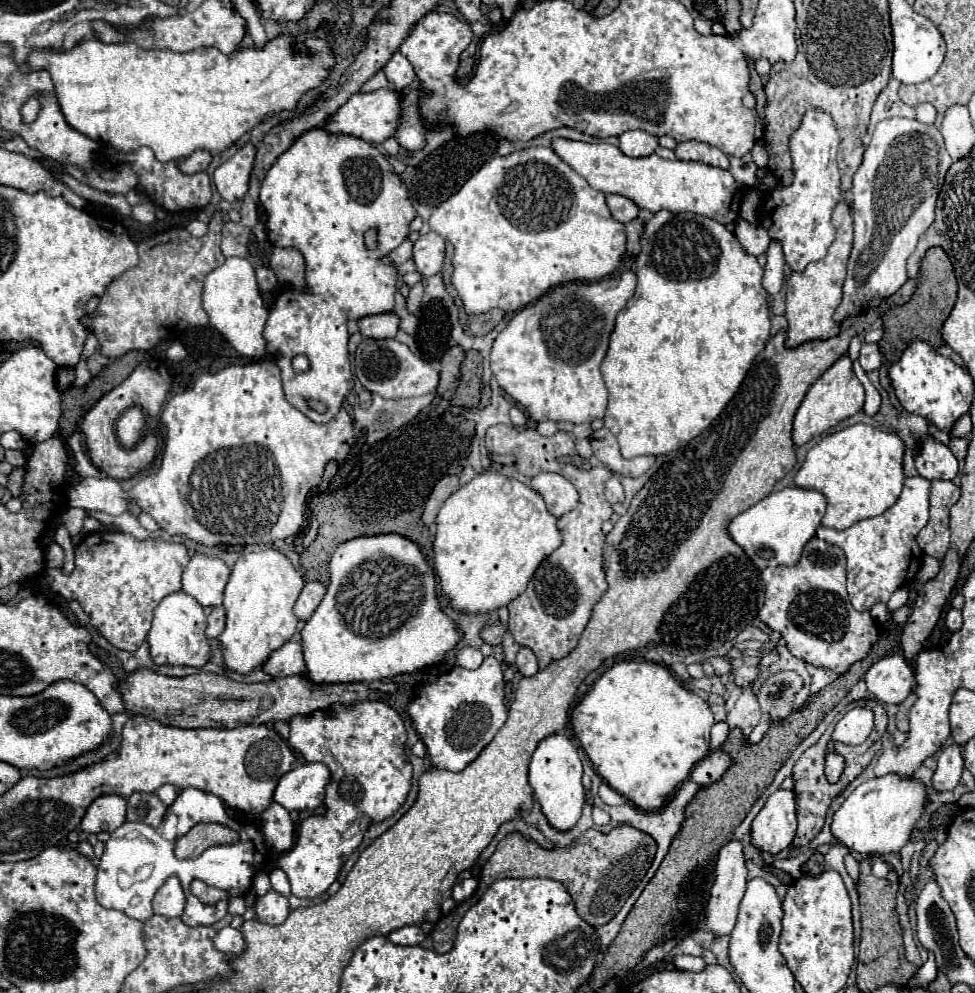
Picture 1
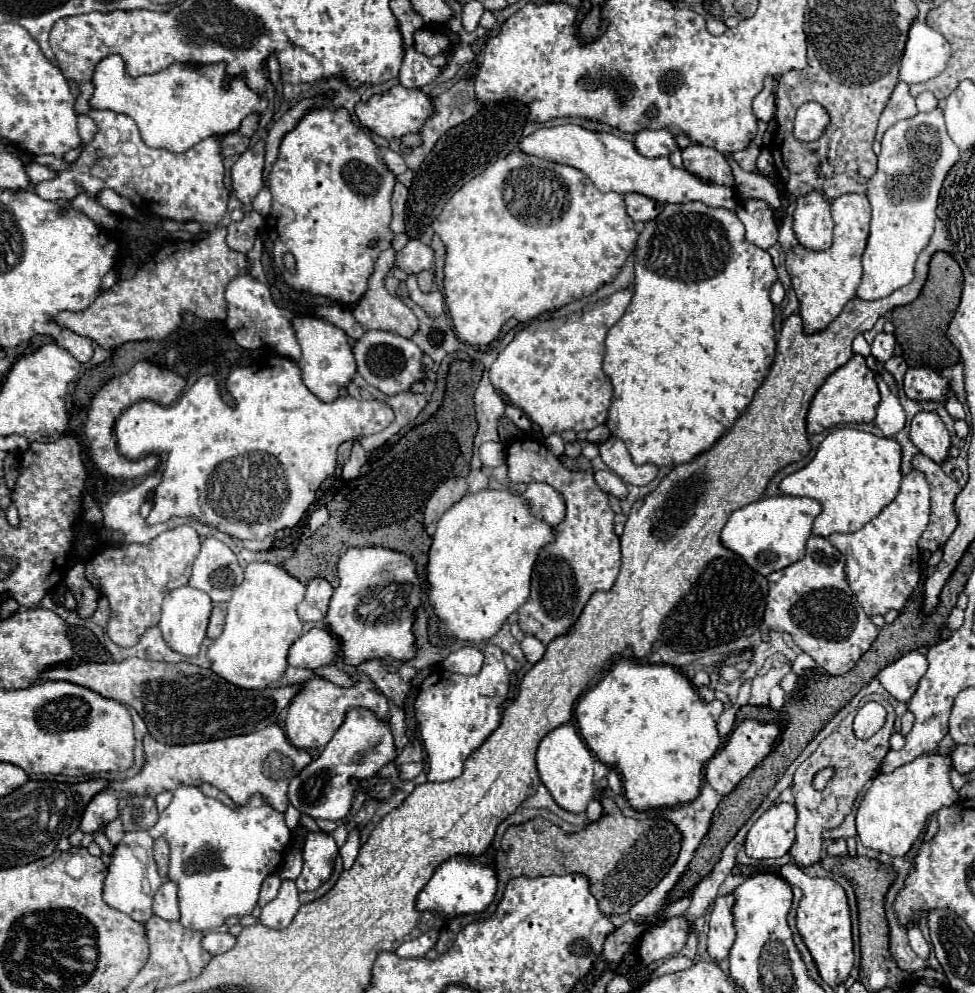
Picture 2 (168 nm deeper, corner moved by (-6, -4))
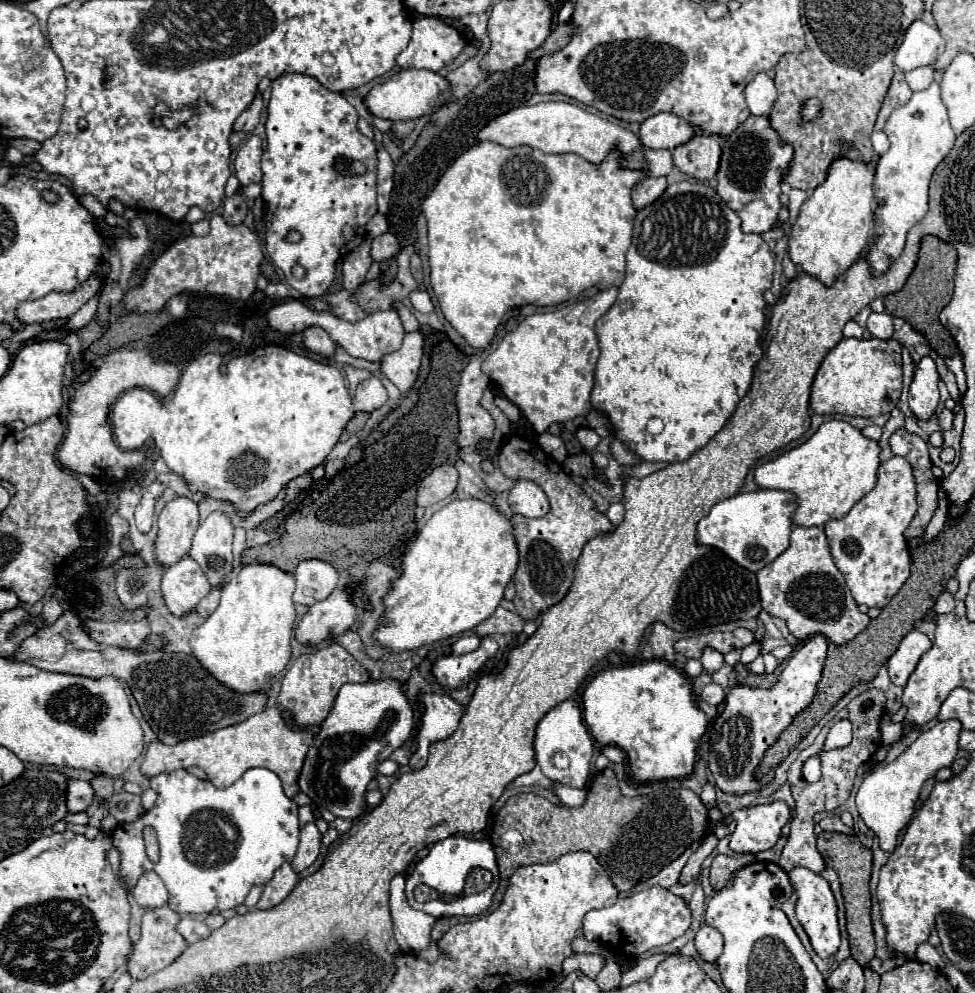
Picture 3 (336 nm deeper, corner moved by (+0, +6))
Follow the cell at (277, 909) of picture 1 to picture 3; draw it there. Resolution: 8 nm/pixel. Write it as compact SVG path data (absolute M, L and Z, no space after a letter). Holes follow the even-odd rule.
M289 862L281 864L275 870L273 878L265 884L265 890L261 894L261 900L257 902L257 908L259 910L267 910L267 908L275 908L277 904L281 904L293 892L297 880L299 880L299 876L291 868L291 864Z

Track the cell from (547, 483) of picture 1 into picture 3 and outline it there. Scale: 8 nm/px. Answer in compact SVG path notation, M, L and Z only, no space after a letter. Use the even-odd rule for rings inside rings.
M519 480L509 492L509 504L513 514L521 514L527 518L541 518L549 512L549 498L539 488L539 484L531 480Z

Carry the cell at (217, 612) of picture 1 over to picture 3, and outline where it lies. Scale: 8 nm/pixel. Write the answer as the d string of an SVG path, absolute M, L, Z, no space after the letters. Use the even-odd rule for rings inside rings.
M213 588L213 590L199 602L197 612L199 612L199 616L207 618L207 616L211 616L211 612L215 612L217 606L219 606L219 588Z

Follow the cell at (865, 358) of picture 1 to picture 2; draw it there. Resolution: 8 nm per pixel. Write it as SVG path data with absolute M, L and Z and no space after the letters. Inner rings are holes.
M879 332L871 344L871 354L879 362L887 362L895 352L895 336L887 332Z

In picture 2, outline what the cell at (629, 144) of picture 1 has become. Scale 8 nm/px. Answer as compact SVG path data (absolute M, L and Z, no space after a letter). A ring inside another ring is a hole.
M641 130L635 136L635 146L645 158L669 156L671 152L679 150L675 136L669 130Z

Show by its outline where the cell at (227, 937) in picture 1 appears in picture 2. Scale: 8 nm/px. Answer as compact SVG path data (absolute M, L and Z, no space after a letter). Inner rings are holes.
M207 932L201 940L203 948L209 954L223 954L225 950L231 950L235 942L235 936L231 936L229 932Z

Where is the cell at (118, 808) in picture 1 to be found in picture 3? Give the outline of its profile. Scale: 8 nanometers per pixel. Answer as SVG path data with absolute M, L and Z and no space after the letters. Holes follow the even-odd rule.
M69 780L69 788L67 788L67 810L71 814L77 812L85 812L91 802L95 798L95 790L89 782L83 780Z

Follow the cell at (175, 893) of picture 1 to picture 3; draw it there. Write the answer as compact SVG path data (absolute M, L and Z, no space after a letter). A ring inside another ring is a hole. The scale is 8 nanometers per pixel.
M145 872L139 878L133 890L133 898L143 908L161 908L161 906L167 906L167 900L169 900L165 884L155 872Z

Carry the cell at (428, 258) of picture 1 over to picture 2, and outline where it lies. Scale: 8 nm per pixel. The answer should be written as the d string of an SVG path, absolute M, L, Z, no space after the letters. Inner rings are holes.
M409 240L405 248L395 254L395 268L405 270L407 274L433 270L433 250L421 240Z

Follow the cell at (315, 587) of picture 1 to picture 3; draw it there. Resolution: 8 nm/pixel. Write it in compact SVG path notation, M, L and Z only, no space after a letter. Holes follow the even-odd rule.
M303 560L295 570L295 580L297 590L293 594L293 602L303 606L325 600L335 588L341 586L339 574L323 560Z

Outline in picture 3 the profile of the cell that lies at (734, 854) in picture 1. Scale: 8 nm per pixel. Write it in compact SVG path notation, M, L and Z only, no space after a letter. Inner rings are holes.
M703 924L695 936L695 946L705 962L715 962L723 952L723 936L719 930Z

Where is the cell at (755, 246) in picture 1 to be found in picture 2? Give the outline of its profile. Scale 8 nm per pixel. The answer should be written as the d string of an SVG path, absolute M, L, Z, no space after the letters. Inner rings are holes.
M741 200L735 208L737 218L743 222L747 234L745 240L767 250L777 242L777 224L773 210L765 200Z

